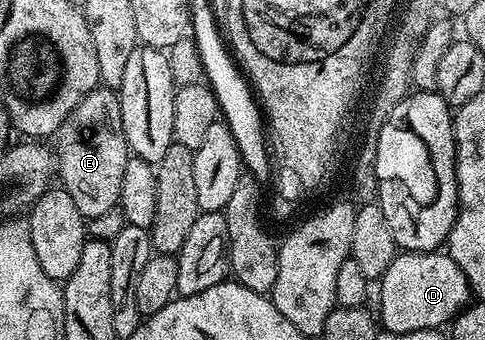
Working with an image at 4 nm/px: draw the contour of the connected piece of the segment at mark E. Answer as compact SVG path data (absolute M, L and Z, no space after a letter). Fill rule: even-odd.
M99 86L89 92L58 127L52 148L56 153L56 176L62 179L60 187L72 194L76 210L87 221L119 207L120 182L132 153L122 125L122 102L115 89Z

